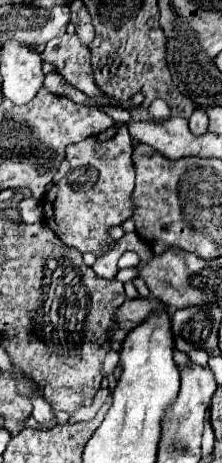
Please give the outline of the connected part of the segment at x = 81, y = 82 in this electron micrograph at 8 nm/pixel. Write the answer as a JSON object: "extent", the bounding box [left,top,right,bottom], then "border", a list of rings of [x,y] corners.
{"extent":[42,34,102,96],"border":[[[64,34],[50,40],[46,44],[46,50],[42,52],[42,60],[52,64],[68,84],[72,84],[86,96],[102,96],[92,80],[90,50],[76,38],[76,34]]]}

